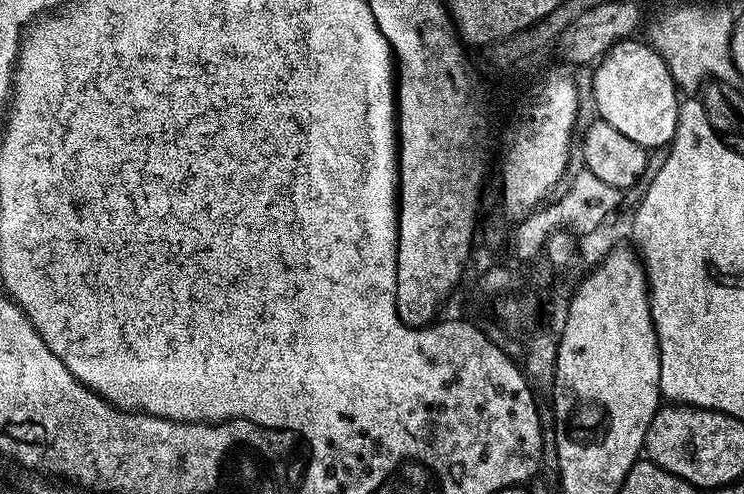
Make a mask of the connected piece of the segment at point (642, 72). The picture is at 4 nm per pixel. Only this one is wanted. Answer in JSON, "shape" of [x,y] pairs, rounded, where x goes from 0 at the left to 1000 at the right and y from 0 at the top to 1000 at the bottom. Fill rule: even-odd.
{"shape":[[[855,77],[835,81],[812,107],[800,132],[802,138],[796,154],[796,194],[806,225],[802,227],[805,241],[820,247],[825,263],[836,263],[841,279],[858,287],[864,300],[891,302],[902,294],[903,273],[909,269],[914,229],[911,176],[903,162],[902,142],[891,111],[858,83]]]}

